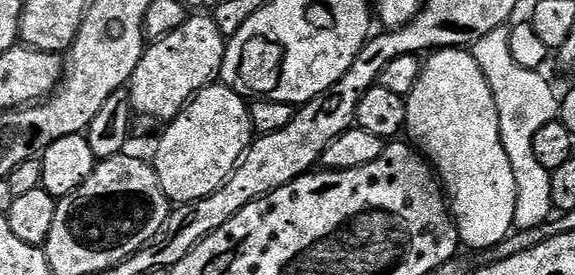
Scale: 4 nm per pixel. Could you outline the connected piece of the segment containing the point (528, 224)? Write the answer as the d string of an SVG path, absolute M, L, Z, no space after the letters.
M506 27L480 37L478 42L473 44L472 54L494 94L504 153L508 153L508 161L516 173L518 200L514 227L517 230L532 229L533 226L547 222L556 211L552 201L550 172L544 169L544 165L540 165L540 161L536 161L534 142L536 133L540 133L544 125L559 118L559 96L557 94L554 96L554 91L542 71L524 69L524 65L519 65L512 58L510 33Z

